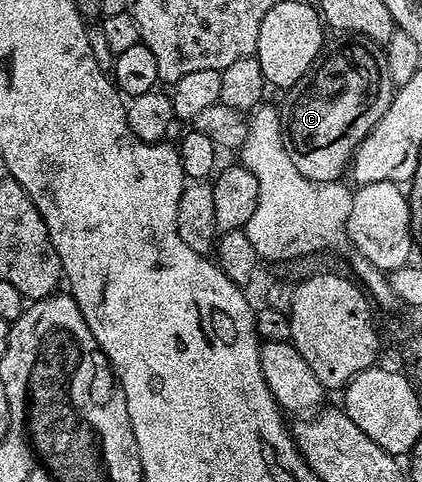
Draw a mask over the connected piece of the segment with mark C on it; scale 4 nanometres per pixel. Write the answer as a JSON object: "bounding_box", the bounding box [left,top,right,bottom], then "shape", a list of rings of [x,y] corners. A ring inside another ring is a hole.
{"bounding_box":[278,34,393,182],"shape":[[[359,34],[335,36],[328,41],[313,64],[286,91],[283,106],[278,107],[280,124],[283,129],[285,148],[297,171],[314,182],[334,182],[344,177],[349,163],[355,157],[355,150],[365,140],[365,136],[381,120],[385,108],[389,108],[393,97],[393,87],[389,80],[386,53],[376,43]]]}

